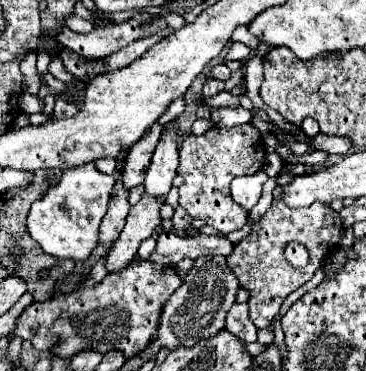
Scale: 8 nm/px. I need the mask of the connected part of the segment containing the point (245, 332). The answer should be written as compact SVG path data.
M234 304L226 316L226 330L240 338L240 342L256 342L256 326L248 318L246 304Z

